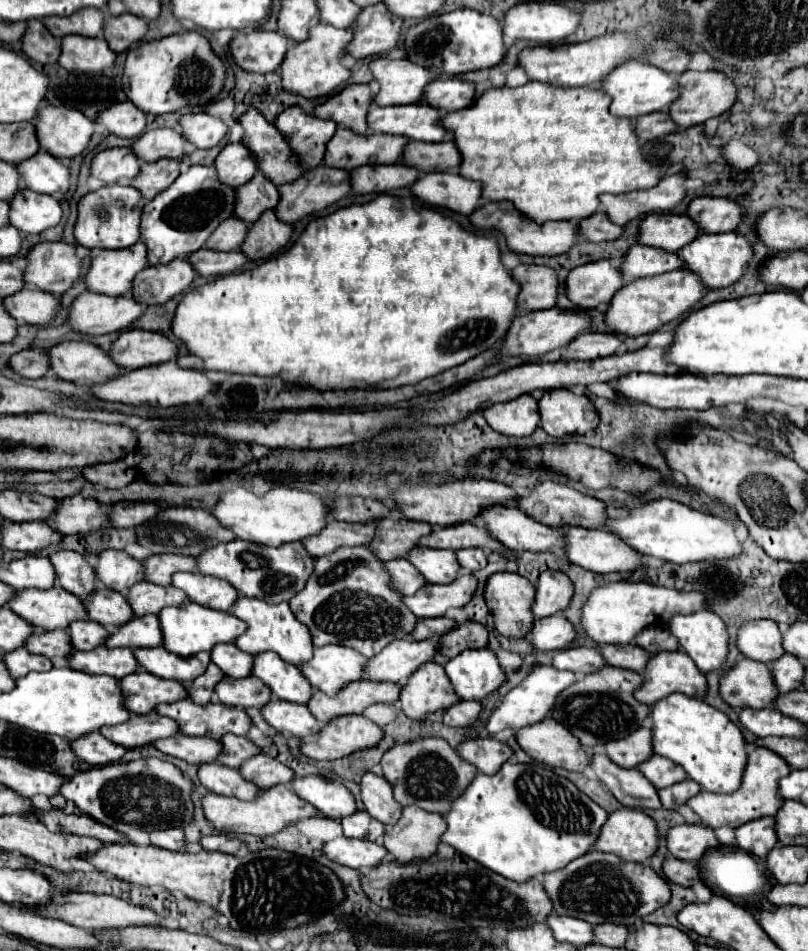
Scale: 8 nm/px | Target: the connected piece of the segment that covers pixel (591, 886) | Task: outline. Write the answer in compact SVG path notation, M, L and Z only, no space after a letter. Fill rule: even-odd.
M590 851L558 871L544 873L542 885L550 895L554 913L584 919L590 925L634 925L638 919L662 907L670 899L668 883L648 865L628 863L618 859L616 855L600 851Z

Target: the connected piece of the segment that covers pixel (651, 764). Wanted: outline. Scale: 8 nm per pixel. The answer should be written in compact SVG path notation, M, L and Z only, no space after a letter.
M652 755L648 761L638 765L638 771L656 787L670 787L682 779L686 779L686 773L682 771L682 767L678 767L676 763L670 763L666 757L660 755Z

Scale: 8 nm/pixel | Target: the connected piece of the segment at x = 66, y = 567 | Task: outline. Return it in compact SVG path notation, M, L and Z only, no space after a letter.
M56 551L50 555L50 561L56 571L56 581L66 591L76 597L86 595L90 587L94 587L94 569L92 565L76 551Z

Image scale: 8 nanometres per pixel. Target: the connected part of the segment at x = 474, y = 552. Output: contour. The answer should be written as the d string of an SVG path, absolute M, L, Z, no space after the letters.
M470 547L470 549L458 549L456 559L464 569L476 571L487 565L487 555L480 547Z

